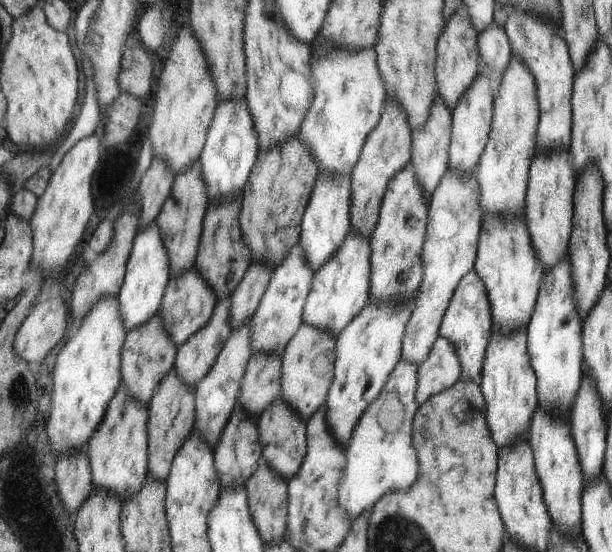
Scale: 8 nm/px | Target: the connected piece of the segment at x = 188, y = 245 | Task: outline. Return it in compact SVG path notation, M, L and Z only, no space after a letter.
M196 161L186 172L175 174L171 196L156 217L156 226L163 231L168 251L171 252L171 276L182 276L193 268L202 240L203 221L206 220L209 206L208 184L204 182L203 167Z

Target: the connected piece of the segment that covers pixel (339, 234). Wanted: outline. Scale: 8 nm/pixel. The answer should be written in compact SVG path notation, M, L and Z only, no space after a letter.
M319 172L318 184L311 194L310 204L303 214L302 236L298 244L307 251L308 263L320 270L338 252L351 232L352 180L349 174L324 174Z

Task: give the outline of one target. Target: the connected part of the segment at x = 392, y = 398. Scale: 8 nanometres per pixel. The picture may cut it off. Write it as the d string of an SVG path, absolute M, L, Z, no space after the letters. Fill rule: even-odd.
M401 360L386 380L382 392L364 410L346 448L347 470L339 488L340 506L348 510L351 520L369 514L374 504L388 492L406 492L418 474L416 450L412 448L415 414L419 410L415 394L418 392L419 367L416 362Z

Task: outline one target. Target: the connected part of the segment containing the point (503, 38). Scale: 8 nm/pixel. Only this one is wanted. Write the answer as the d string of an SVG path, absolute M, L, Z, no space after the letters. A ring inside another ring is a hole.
M493 20L484 32L480 32L479 42L486 69L500 77L510 68L513 52L511 40L508 39L504 27L498 26Z

